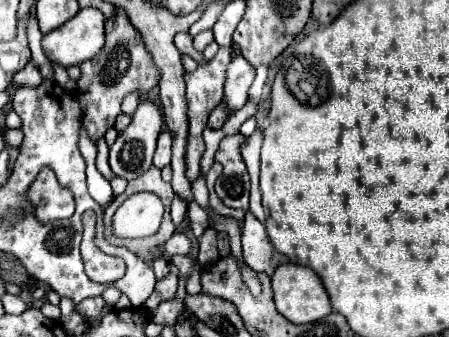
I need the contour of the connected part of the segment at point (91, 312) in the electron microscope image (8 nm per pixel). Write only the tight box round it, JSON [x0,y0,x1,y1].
[76,296,106,320]

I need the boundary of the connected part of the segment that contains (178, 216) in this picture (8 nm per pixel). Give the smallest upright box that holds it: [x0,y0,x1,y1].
[170,195,188,227]

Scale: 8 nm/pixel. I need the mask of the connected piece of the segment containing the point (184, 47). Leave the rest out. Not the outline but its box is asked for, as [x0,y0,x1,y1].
[174,32,207,64]

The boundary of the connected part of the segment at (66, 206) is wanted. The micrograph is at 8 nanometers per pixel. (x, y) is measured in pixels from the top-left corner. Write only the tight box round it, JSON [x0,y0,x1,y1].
[28,168,75,222]

